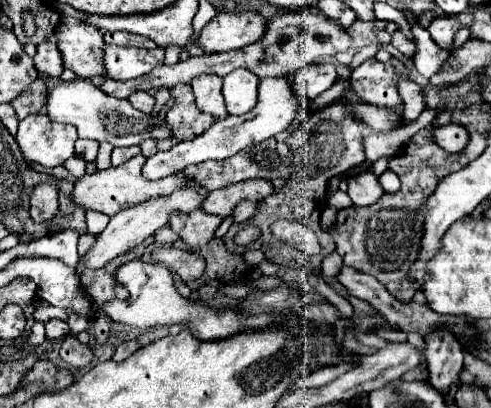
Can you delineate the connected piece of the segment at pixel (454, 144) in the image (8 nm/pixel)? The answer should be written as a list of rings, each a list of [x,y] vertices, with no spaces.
[[[451,123],[451,125],[439,127],[439,129],[435,131],[435,141],[437,141],[437,145],[443,147],[445,151],[449,151],[449,153],[461,151],[461,149],[467,145],[467,139],[469,139],[469,135],[467,135],[467,131],[465,131],[463,125]]]

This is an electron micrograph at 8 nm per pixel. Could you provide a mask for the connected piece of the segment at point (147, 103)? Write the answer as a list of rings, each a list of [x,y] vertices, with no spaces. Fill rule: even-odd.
[[[135,91],[135,93],[129,97],[129,103],[131,103],[135,109],[143,111],[143,113],[151,113],[151,111],[153,111],[153,105],[155,105],[155,99],[153,99],[153,95],[149,95],[147,91]]]

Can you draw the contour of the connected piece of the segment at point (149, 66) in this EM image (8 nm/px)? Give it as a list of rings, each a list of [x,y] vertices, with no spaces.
[[[105,45],[105,75],[113,79],[135,79],[151,73],[155,67],[163,65],[161,47],[137,49],[137,47],[117,47]]]

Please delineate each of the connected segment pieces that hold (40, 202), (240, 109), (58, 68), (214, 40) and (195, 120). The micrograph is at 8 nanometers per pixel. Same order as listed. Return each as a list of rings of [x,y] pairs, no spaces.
[[[41,183],[33,189],[29,213],[35,223],[51,221],[57,215],[57,187],[53,183]]]
[[[235,69],[229,75],[225,75],[223,95],[227,111],[231,115],[243,115],[251,111],[257,103],[257,87],[259,87],[259,77],[245,69]]]
[[[45,41],[41,45],[37,45],[37,55],[35,55],[35,67],[43,73],[47,73],[49,77],[55,79],[61,77],[63,73],[63,63],[61,63],[61,53],[57,51],[57,45],[51,41]]]
[[[253,11],[219,13],[199,33],[197,47],[201,47],[203,53],[241,49],[249,43],[259,41],[263,33],[265,19],[259,13]]]
[[[177,85],[171,89],[171,93],[177,99],[177,105],[167,111],[167,125],[173,131],[175,141],[195,139],[215,123],[213,115],[197,109],[189,85]]]

